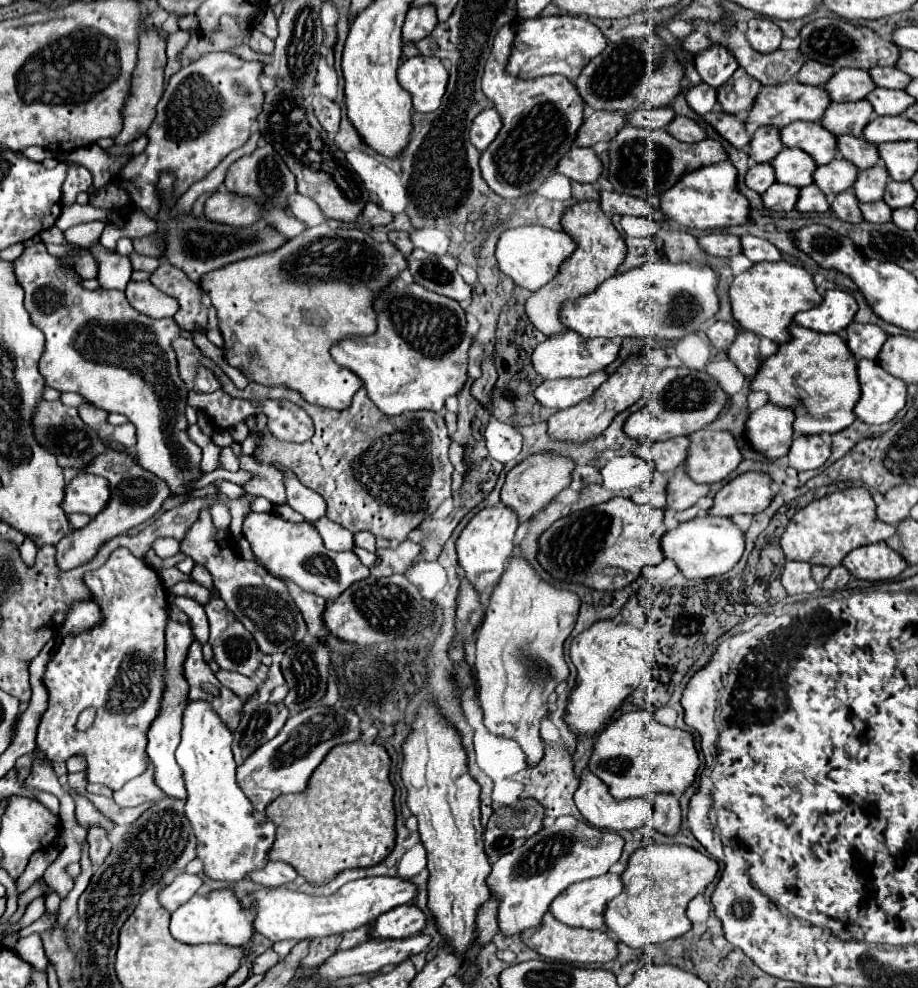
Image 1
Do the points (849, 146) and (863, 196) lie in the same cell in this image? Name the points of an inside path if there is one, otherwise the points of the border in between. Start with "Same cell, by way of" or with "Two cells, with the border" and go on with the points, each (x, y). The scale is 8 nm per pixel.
Two cells, with the border (859, 170), (869, 169), (870, 167), (873, 167), (874, 165), (880, 163)

